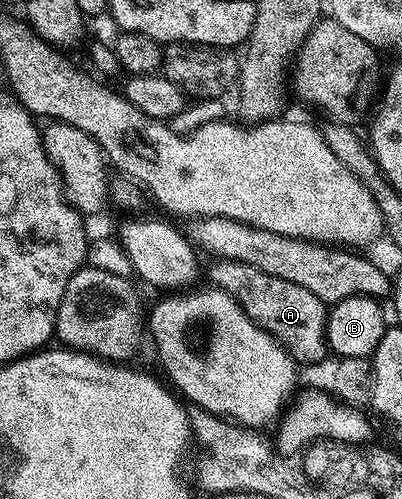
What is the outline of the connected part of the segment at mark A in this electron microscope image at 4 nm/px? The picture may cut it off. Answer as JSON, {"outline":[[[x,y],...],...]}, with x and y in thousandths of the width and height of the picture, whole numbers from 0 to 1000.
{"outline":[[[560,519],[522,523],[517,555],[527,563],[520,565],[535,577],[572,589],[639,651],[649,651],[684,683],[706,693],[729,723],[749,733],[786,731],[806,713],[818,713],[821,701],[806,681],[806,665],[816,653],[816,619],[789,591],[684,551],[662,551],[662,543],[642,543],[642,535],[629,531]]]}

